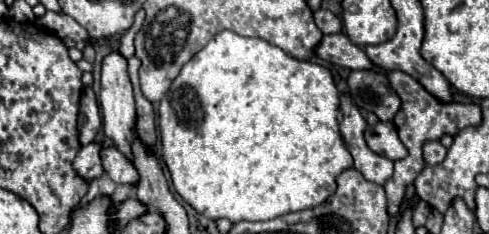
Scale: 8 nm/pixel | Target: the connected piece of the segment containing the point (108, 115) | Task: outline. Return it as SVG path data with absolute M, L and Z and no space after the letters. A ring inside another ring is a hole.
M109 52L103 58L101 66L101 92L99 92L99 104L103 114L103 130L105 134L117 144L117 148L131 158L131 130L135 126L135 100L133 100L133 88L127 74L127 58L123 58L119 52Z

